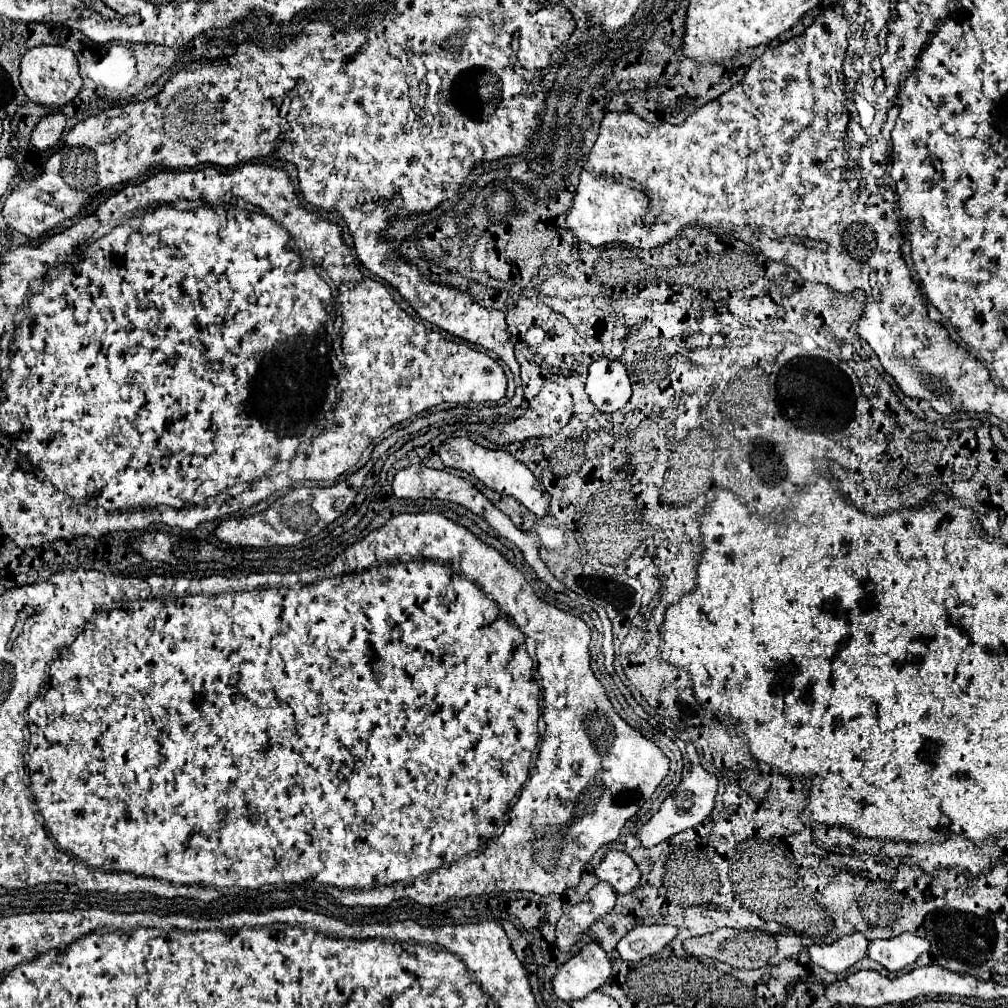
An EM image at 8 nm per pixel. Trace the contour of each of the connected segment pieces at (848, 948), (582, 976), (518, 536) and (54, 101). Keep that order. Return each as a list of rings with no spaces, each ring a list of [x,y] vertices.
[[[853,933],[833,945],[811,945],[809,957],[815,965],[831,973],[843,973],[867,955],[867,945],[869,941],[861,933]]]
[[[593,941],[587,943],[577,955],[563,963],[555,977],[553,989],[561,1001],[575,1001],[597,991],[611,977],[613,961]]]
[[[409,465],[405,469],[401,469],[395,479],[393,479],[393,495],[399,497],[399,499],[447,499],[447,501],[453,501],[457,505],[463,505],[465,509],[473,511],[475,515],[481,515],[501,537],[509,539],[517,549],[521,549],[521,553],[525,555],[525,561],[535,569],[537,577],[547,583],[553,591],[557,591],[557,579],[549,579],[551,571],[547,569],[547,565],[539,559],[539,545],[537,545],[537,535],[535,533],[525,533],[521,529],[517,529],[511,519],[501,513],[483,493],[479,493],[467,479],[463,477],[457,477],[453,473],[447,473],[447,471],[439,471],[439,469],[429,469],[425,465]]]
[[[39,45],[29,49],[23,57],[21,57],[21,87],[25,91],[25,95],[31,101],[37,101],[41,105],[65,105],[69,101],[73,101],[73,97],[79,93],[81,89],[81,77],[79,77],[79,67],[77,67],[77,59],[73,55],[73,51],[59,47],[59,45]]]

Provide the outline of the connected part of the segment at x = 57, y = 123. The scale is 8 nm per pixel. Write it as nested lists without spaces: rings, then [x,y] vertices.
[[[61,111],[45,115],[31,133],[31,143],[39,151],[49,151],[59,141],[61,133],[65,129],[65,115]]]

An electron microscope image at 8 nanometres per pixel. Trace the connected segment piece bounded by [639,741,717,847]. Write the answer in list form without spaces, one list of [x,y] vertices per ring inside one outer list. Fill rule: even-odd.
[[[677,741],[677,747],[681,749],[683,753],[683,779],[681,783],[673,789],[673,793],[663,801],[661,809],[639,829],[639,839],[641,839],[641,845],[643,847],[655,847],[657,843],[673,837],[675,833],[679,831],[685,831],[685,829],[691,829],[691,827],[697,827],[699,823],[703,823],[713,807],[715,807],[715,795],[717,795],[717,777],[707,773],[701,763],[699,763],[699,757],[697,757],[697,751],[691,743],[685,743],[685,741]]]

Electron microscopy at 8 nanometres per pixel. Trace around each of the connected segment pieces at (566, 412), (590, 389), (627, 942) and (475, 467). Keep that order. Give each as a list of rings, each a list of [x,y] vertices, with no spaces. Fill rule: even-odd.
[[[545,383],[541,393],[531,401],[525,413],[499,429],[501,443],[513,443],[531,437],[557,435],[573,417],[573,399],[567,387]]]
[[[597,359],[589,365],[585,393],[601,413],[613,413],[625,407],[631,397],[631,383],[623,363]]]
[[[637,925],[619,943],[617,951],[625,961],[641,961],[643,957],[659,953],[677,935],[673,925]]]
[[[453,437],[447,439],[441,447],[439,447],[439,457],[447,467],[465,471],[469,475],[473,475],[475,479],[479,479],[481,483],[485,483],[489,489],[501,493],[501,495],[509,495],[513,499],[517,499],[521,505],[525,505],[529,511],[533,511],[537,517],[543,517],[549,509],[549,497],[545,497],[545,489],[541,485],[539,479],[533,477],[533,473],[519,461],[515,461],[507,451],[491,451],[485,447],[475,445],[471,439],[465,437]]]

